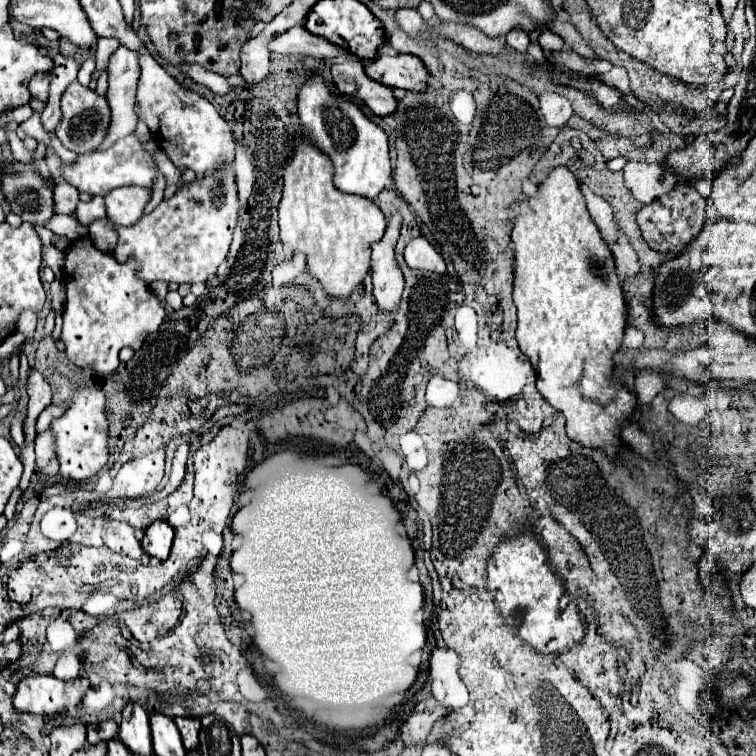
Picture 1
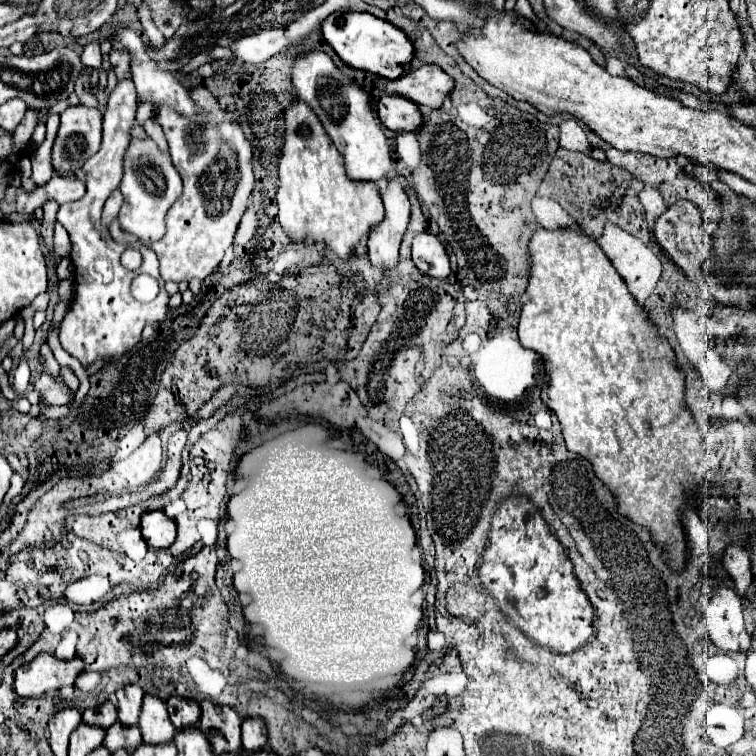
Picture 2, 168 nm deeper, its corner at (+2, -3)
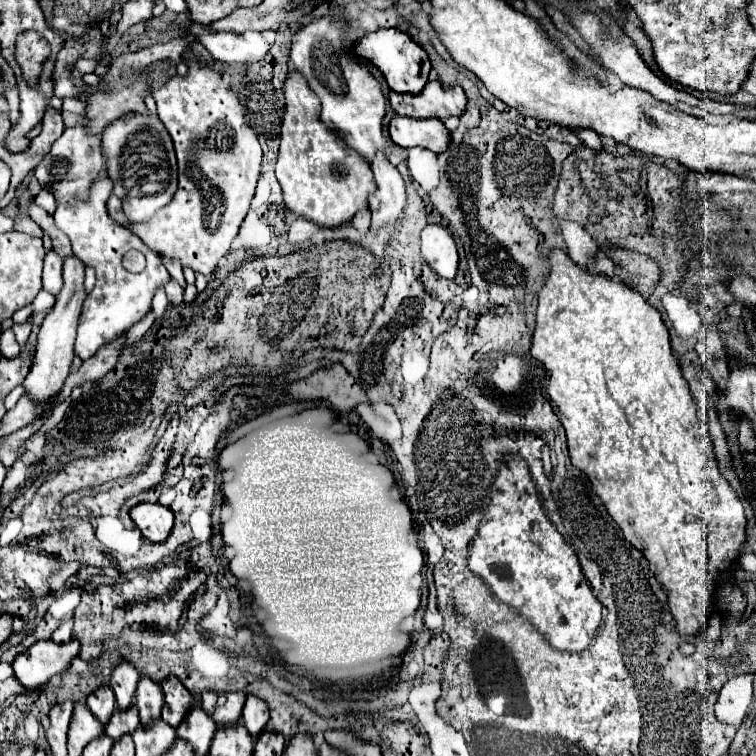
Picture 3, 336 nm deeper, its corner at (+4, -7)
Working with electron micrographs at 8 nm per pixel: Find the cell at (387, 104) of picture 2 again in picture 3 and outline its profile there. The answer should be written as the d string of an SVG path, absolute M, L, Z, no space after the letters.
M394 116L390 122L390 136L402 148L428 148L436 154L442 154L450 144L450 130L438 118L416 120L406 116Z

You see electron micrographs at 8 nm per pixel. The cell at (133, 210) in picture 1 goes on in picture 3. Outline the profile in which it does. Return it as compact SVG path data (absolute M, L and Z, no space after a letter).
M132 114L114 120L102 132L102 152L106 156L106 170L114 184L114 194L122 200L124 214L130 222L152 218L158 208L172 200L178 186L176 154L172 138L156 114Z

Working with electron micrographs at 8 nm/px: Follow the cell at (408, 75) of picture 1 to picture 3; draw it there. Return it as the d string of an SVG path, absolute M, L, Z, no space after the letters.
M428 82L424 90L416 94L390 92L388 96L392 108L400 116L424 120L424 118L450 118L466 112L466 94L460 86L444 88L440 82Z

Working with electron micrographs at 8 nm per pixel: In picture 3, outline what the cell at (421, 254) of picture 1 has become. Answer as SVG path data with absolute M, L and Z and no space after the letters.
M428 224L422 230L422 256L440 276L452 280L458 272L458 248L442 224Z

